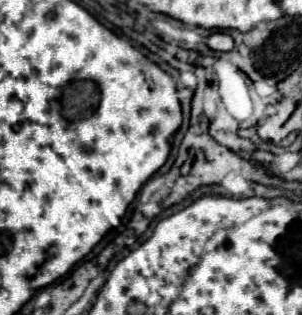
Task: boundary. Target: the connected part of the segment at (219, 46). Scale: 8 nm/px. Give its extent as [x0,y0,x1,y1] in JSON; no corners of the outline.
[207,32,233,52]

